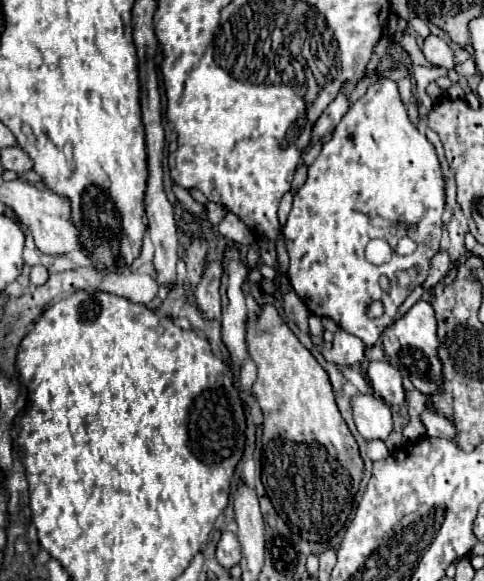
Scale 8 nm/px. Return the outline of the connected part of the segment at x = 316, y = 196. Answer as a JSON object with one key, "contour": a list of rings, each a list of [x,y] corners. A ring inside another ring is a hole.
{"contour":[[[378,77],[358,101],[350,103],[332,139],[322,145],[320,155],[308,167],[308,179],[294,197],[294,207],[284,227],[290,255],[288,279],[294,291],[310,313],[334,319],[340,329],[356,335],[366,347],[374,345],[384,327],[394,321],[408,293],[426,279],[430,259],[440,247],[444,201],[444,177],[432,143],[410,123],[396,81]],[[358,209],[362,213],[372,213],[372,217],[380,217],[380,221],[374,221],[376,225],[386,225],[384,231],[374,237],[386,239],[394,247],[398,239],[394,239],[392,233],[402,231],[402,235],[412,235],[418,245],[416,251],[404,257],[394,253],[392,261],[384,265],[368,263],[364,249],[354,249],[374,239],[368,235],[356,237]],[[416,267],[420,271],[414,273],[412,285],[402,289],[396,281],[396,273],[414,271]],[[382,273],[390,279],[388,293],[378,285]],[[376,299],[384,303],[384,315],[370,319],[366,309]]]}

